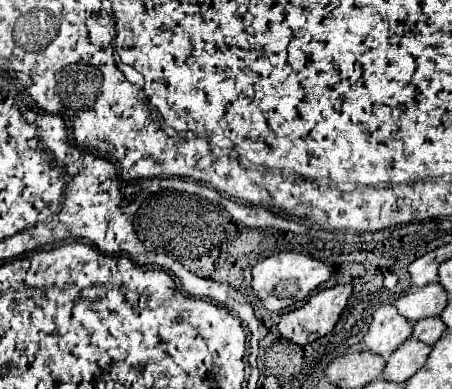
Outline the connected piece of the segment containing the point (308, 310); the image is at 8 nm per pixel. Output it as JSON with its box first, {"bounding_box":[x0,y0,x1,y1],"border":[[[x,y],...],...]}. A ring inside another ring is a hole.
{"bounding_box":[279,286,351,346],"border":[[[333,286],[311,296],[301,308],[281,314],[279,332],[283,338],[305,346],[329,334],[351,296],[351,286]]]}

